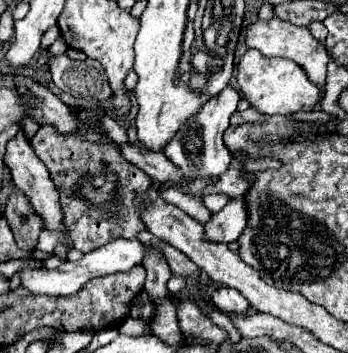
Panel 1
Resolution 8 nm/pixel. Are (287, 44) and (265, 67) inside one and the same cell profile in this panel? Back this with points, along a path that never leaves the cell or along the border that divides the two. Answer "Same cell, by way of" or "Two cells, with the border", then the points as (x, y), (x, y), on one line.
Two cells, with the border (249, 48), (257, 49), (262, 55), (264, 55), (264, 57), (286, 58), (295, 61), (308, 74), (308, 77), (323, 92)

